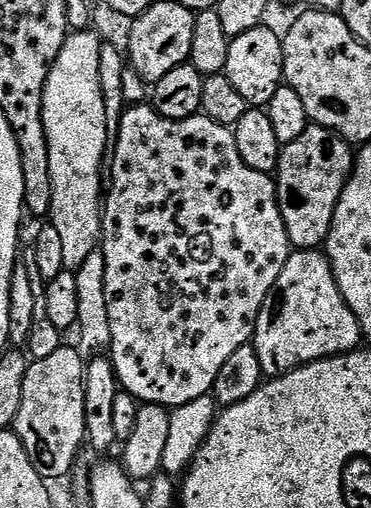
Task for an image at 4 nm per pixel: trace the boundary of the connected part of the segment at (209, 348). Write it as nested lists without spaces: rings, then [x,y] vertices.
[[[131,104],[118,121],[118,129],[116,125],[116,136],[112,141],[112,156],[108,161],[108,188],[104,193],[104,204],[102,206],[102,240],[100,248],[104,255],[104,297],[107,299],[108,323],[111,324],[111,343],[108,357],[114,364],[114,371],[119,386],[125,392],[131,393],[138,402],[148,405],[164,405],[171,410],[188,404],[194,399],[200,399],[201,396],[209,394],[213,390],[216,383],[217,375],[220,373],[221,367],[227,362],[228,357],[234,351],[240,350],[245,345],[251,344],[254,335],[254,324],[260,315],[260,311],[264,307],[264,299],[272,291],[272,287],[276,283],[276,279],[280,275],[280,271],[284,271],[284,263],[288,263],[292,252],[292,246],[288,239],[288,231],[284,227],[284,219],[280,215],[280,207],[278,206],[278,186],[275,178],[268,173],[261,173],[252,167],[248,167],[248,163],[244,163],[244,159],[240,159],[240,151],[236,151],[236,139],[234,138],[233,128],[216,123],[212,119],[208,119],[204,115],[195,115],[184,119],[183,121],[169,121],[167,117],[161,117],[156,110],[149,104]]]

